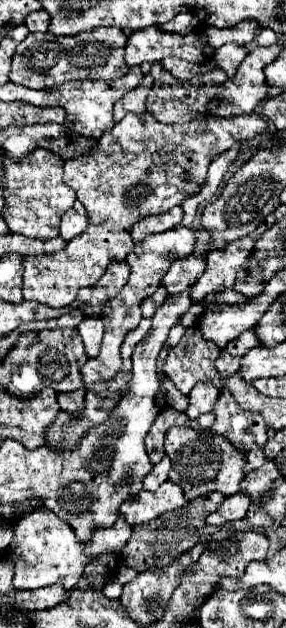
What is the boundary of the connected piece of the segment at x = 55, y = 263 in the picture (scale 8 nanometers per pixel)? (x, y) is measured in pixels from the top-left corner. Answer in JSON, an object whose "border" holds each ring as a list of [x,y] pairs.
{"border":[[[130,111],[112,131],[104,133],[92,149],[64,163],[64,183],[74,189],[76,199],[86,207],[88,227],[68,241],[60,253],[24,257],[24,299],[50,307],[70,305],[80,287],[94,285],[100,275],[104,275],[110,261],[124,261],[128,253],[132,253],[134,241],[130,227],[136,221],[182,205],[186,197],[200,191],[208,165],[216,155],[230,149],[232,141],[252,139],[266,129],[268,123],[254,113],[230,119],[204,115],[188,125],[162,125],[150,111]]]}

